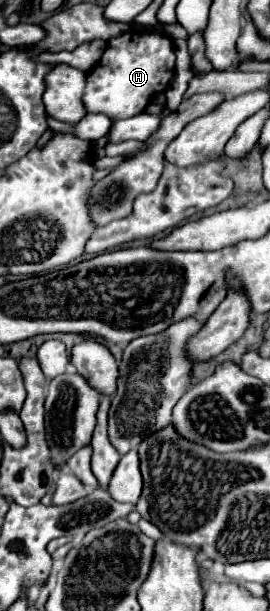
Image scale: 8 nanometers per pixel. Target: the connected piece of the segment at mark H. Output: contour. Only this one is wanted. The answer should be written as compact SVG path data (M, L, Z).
M130 30L108 40L100 62L88 72L84 106L88 112L102 112L110 120L122 120L144 112L156 94L166 92L174 76L174 42L156 30Z

